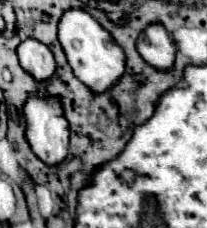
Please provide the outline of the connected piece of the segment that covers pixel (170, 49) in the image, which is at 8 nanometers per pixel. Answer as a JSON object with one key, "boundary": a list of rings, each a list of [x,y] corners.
{"boundary":[[[150,23],[136,41],[138,53],[156,69],[172,69],[176,45],[162,23]]]}

